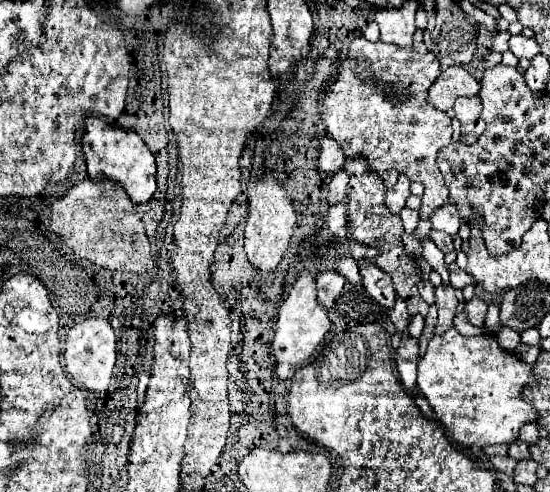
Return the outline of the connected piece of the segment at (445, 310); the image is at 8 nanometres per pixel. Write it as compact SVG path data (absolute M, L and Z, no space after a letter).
M437 286L435 288L435 306L438 310L437 328L435 334L443 334L445 330L453 328L453 318L457 309L457 298L453 286Z

